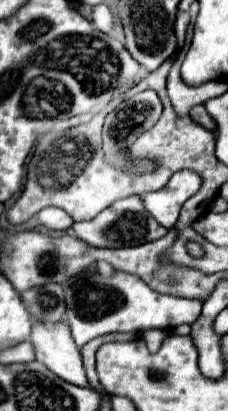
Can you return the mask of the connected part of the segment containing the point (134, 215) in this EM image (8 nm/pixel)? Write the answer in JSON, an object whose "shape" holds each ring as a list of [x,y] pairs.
{"shape":[[[124,198],[108,206],[104,212],[100,212],[96,218],[88,222],[74,222],[72,230],[78,238],[92,242],[92,246],[108,246],[108,248],[120,248],[120,246],[138,246],[148,240],[162,238],[166,234],[164,226],[158,226],[150,214],[144,212],[144,202],[140,198]]]}

